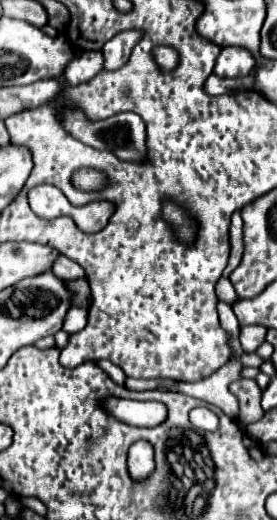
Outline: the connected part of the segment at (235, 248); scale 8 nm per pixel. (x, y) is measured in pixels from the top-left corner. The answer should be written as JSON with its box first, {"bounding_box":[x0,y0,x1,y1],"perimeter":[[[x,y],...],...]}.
{"bounding_box":[224,211,242,277],"perimeter":[[[236,211],[232,215],[232,225],[230,225],[230,257],[224,269],[224,277],[228,277],[238,267],[240,259],[242,259],[242,217]]]}

